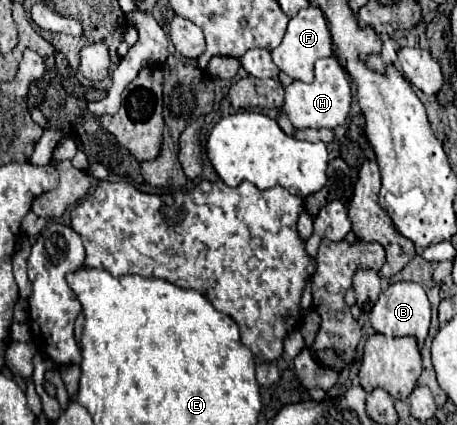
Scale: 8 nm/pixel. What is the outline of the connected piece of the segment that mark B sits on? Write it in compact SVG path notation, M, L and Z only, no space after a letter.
M399 281L399 283L389 285L371 309L371 325L377 333L389 335L389 337L407 337L407 335L411 335L411 337L417 339L419 349L423 347L423 341L427 337L429 321L431 321L429 299L427 299L421 285L409 283L409 281Z

